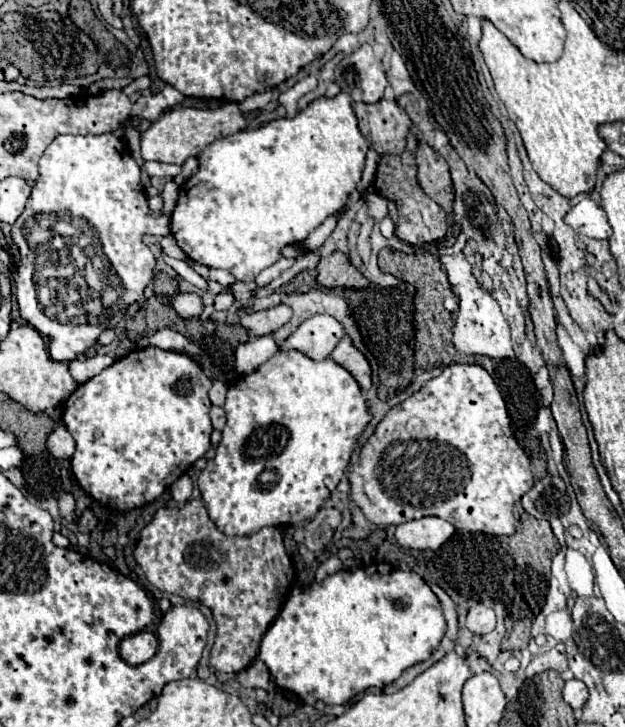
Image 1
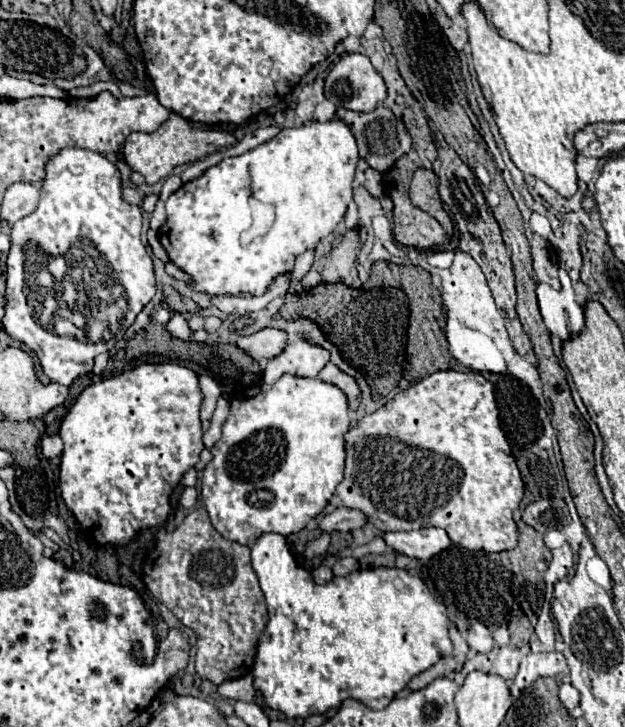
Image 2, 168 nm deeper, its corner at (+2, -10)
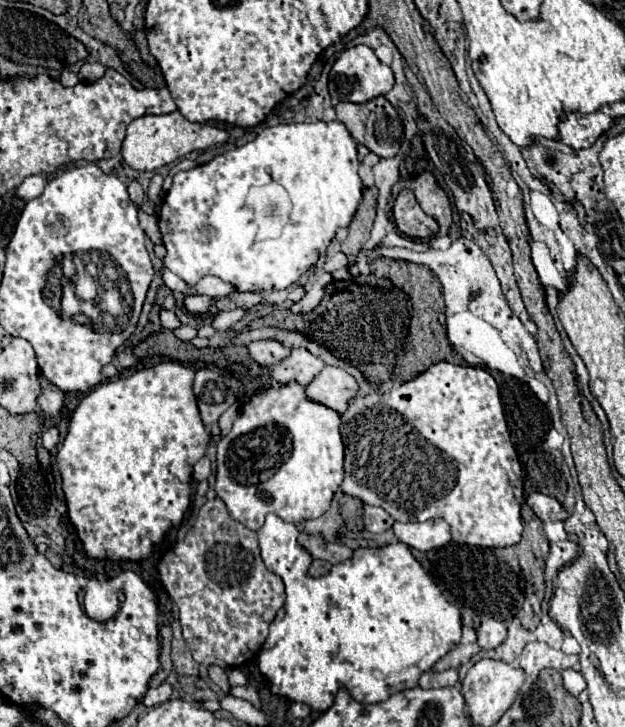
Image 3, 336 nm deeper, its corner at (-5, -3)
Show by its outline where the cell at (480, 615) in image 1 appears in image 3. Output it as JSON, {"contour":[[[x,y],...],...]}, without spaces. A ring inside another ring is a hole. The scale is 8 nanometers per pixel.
{"contour":[[[487,618],[481,622],[477,630],[477,638],[483,650],[495,650],[507,638],[507,628],[499,620]]]}

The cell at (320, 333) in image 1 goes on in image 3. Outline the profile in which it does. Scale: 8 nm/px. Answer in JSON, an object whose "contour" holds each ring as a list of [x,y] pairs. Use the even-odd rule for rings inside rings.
{"contour":[[[293,348],[291,354],[271,368],[271,376],[279,384],[299,382],[301,386],[307,386],[323,368],[323,360],[317,360],[311,352],[305,352],[305,348]]]}

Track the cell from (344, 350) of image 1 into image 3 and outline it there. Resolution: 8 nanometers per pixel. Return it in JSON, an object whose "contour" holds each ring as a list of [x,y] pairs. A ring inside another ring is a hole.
{"contour":[[[325,366],[313,382],[305,388],[305,396],[311,402],[319,402],[335,412],[345,412],[347,400],[357,394],[357,382],[343,368]]]}

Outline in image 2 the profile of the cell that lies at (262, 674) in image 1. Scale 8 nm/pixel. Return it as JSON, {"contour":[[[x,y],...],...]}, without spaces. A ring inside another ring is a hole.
{"contour":[[[252,675],[232,679],[232,681],[218,685],[218,693],[222,697],[230,697],[230,699],[236,699],[236,701],[252,701],[254,695],[256,695],[256,689],[254,689],[252,683],[254,683]]]}

